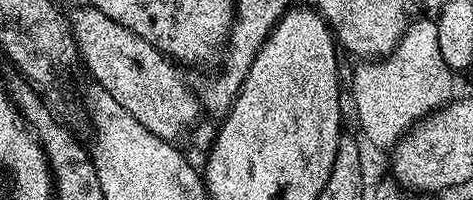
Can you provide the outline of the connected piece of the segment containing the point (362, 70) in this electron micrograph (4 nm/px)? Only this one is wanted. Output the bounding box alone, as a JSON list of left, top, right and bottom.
[350,20,456,150]

